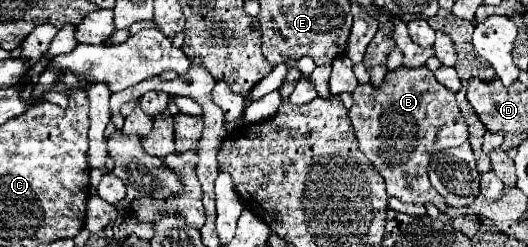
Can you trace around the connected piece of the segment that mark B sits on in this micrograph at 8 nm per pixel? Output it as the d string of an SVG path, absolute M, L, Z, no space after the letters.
M400 66L386 74L380 88L374 88L372 84L358 84L352 98L354 104L350 108L350 120L360 150L384 178L388 196L416 204L432 202L440 208L440 212L446 212L446 202L428 180L428 164L434 152L460 146L468 140L468 126L458 110L456 92L442 86L434 72L426 66Z

